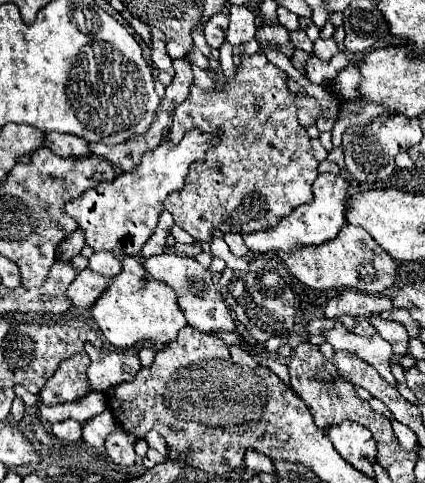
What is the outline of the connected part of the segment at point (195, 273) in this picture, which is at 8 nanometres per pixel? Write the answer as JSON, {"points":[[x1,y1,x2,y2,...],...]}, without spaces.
{"points":[[164,252,158,256,150,256,144,260,144,268,146,272,156,278,166,282,172,290,176,290,178,302,180,302,180,310,184,314,184,318,188,320,188,324,200,332,214,332,214,330,236,330,236,324,232,320,232,316,228,314,228,308,222,300,222,294,214,288,212,282,212,274,200,266,194,258,190,256,180,256,174,252]]}

